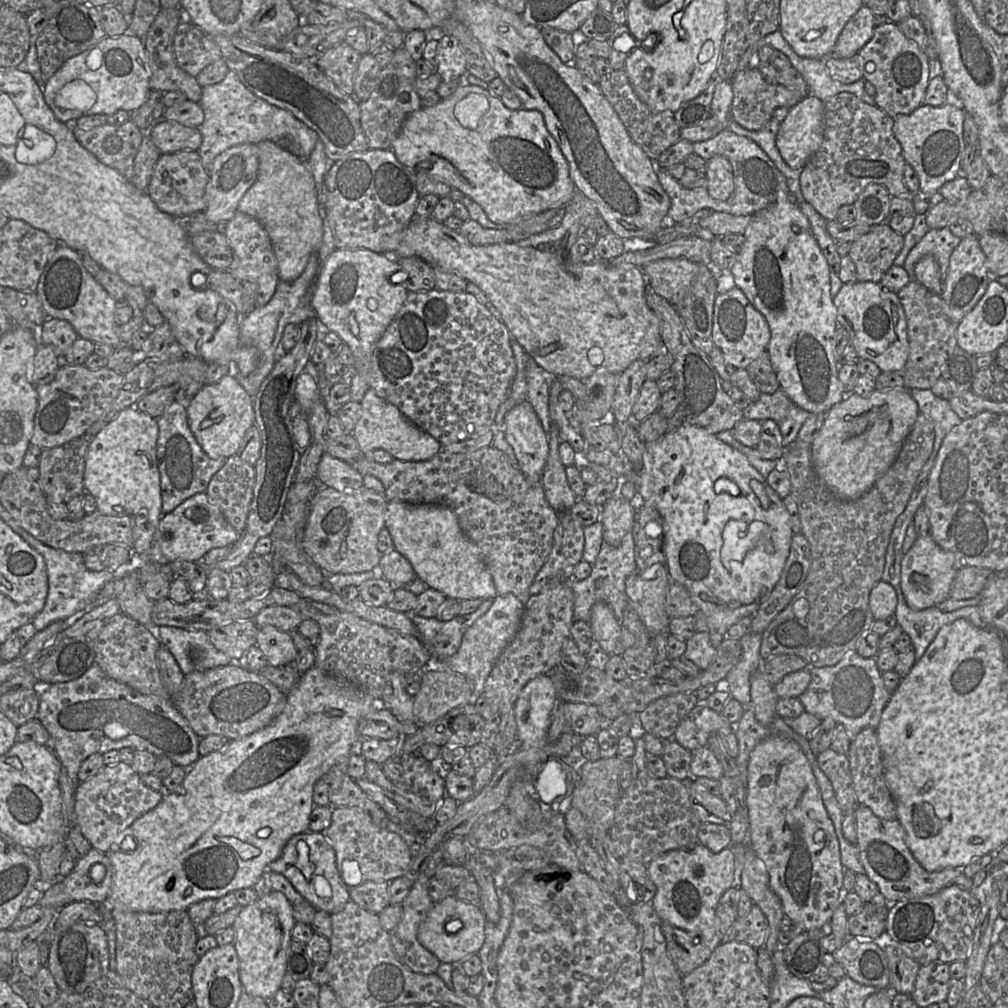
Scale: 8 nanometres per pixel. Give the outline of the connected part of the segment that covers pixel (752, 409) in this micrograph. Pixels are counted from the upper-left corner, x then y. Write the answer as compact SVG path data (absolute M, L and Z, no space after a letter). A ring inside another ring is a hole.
M781 388L772 394L761 393L759 399L750 403L743 412L744 419L774 420L780 428L785 448L797 438L802 425L811 415L792 402Z

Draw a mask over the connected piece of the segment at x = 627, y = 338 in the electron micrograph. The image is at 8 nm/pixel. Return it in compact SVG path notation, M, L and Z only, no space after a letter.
M568 205L565 207L563 220L554 228L525 240L484 246L470 244L458 231L433 217L414 216L392 257L418 257L433 268L458 274L478 286L500 311L501 321L511 336L551 375L567 375L579 380L589 378L597 370L620 375L635 360L648 361L664 348L659 319L645 299L647 278L643 269L633 264L614 267L601 259L592 263L574 263L570 249L582 233L582 225L577 214Z

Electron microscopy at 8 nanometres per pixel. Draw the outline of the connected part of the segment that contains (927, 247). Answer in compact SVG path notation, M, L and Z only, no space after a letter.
M948 227L930 228L923 238L911 249L904 262L903 266L910 279L915 279L914 270L917 262L925 255L932 255L939 264L944 285L950 256L960 242L961 238L955 236Z

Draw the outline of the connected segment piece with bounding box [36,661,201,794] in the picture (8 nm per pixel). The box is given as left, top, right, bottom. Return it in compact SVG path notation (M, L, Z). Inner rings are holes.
M95 661L79 678L51 684L39 696L36 718L50 734L49 745L66 771L73 794L80 783L78 772L82 762L94 753L125 747L146 750L157 757L166 756L185 769L201 757L200 738L170 699L135 691L106 676Z

